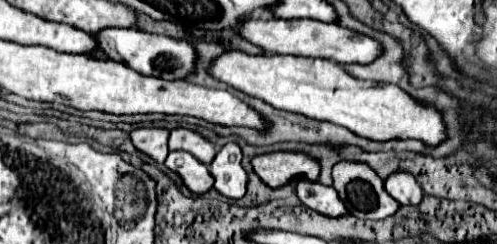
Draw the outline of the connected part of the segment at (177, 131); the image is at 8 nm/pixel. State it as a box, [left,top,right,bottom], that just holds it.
[170,128,216,164]

